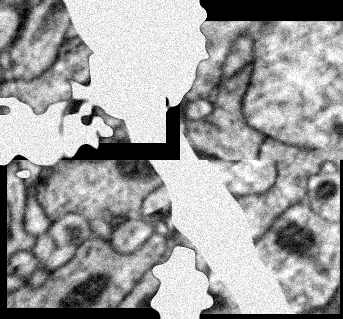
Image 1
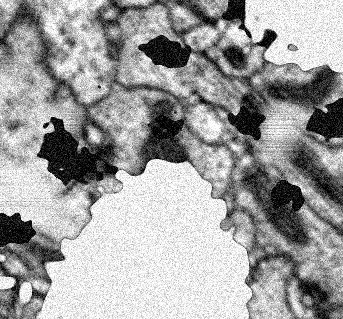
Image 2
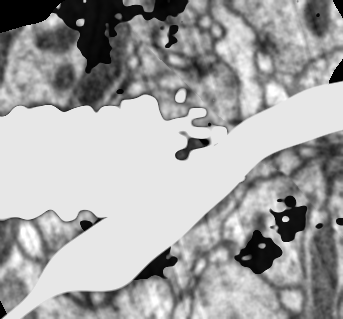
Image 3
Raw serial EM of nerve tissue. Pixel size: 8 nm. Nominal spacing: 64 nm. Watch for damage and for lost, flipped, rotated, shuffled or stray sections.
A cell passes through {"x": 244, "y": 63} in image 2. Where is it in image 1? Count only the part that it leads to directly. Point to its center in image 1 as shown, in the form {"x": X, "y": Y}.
{"x": 335, "y": 196}

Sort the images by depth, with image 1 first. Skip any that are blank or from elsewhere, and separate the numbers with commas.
1, 3, 2

